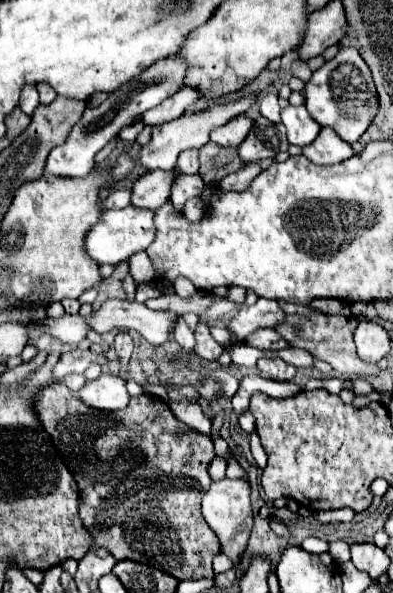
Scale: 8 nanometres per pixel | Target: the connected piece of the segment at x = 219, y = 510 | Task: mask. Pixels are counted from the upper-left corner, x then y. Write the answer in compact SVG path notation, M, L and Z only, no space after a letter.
M222 479L214 481L210 491L202 499L202 513L210 529L218 535L220 553L230 557L234 567L240 565L242 555L246 553L250 531L252 531L252 507L250 507L250 483L246 479Z

